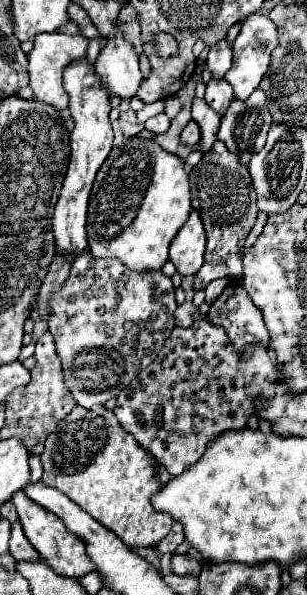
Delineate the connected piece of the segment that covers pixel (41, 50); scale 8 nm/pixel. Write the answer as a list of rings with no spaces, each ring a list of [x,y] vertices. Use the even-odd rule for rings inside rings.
[[[40,33],[34,39],[34,47],[28,53],[28,77],[30,77],[30,89],[34,93],[36,101],[54,105],[56,109],[68,107],[68,95],[62,87],[62,73],[68,63],[74,59],[82,59],[88,49],[88,39],[82,35],[62,35],[62,33]]]

